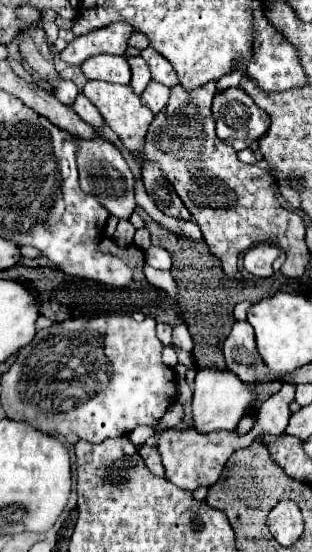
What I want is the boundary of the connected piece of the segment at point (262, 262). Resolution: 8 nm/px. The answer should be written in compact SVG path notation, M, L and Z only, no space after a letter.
M256 245L244 255L244 269L254 277L270 277L274 273L272 263L280 255L280 249L274 245Z

